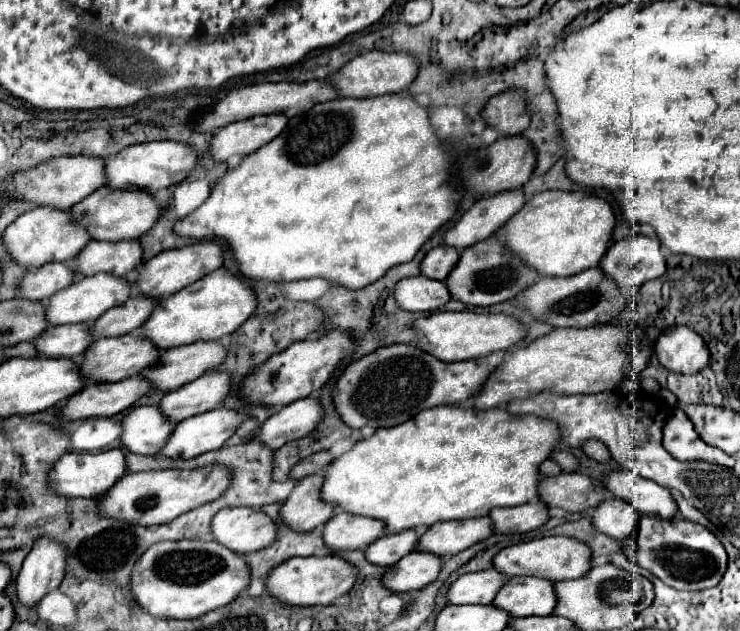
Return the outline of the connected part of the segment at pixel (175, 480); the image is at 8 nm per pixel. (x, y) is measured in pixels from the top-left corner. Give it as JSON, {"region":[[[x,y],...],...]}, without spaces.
{"region":[[[209,466],[199,470],[151,470],[125,474],[115,482],[111,490],[99,496],[99,514],[137,526],[159,526],[175,520],[177,516],[217,500],[229,486],[229,472],[221,466]]]}

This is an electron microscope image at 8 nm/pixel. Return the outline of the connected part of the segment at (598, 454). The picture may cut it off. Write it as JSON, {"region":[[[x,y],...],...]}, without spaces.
{"region":[[[589,440],[589,442],[585,442],[585,444],[581,446],[581,450],[583,450],[589,458],[599,460],[599,462],[605,462],[605,460],[611,458],[611,456],[609,456],[609,450],[605,448],[605,444],[599,444],[599,440]]]}

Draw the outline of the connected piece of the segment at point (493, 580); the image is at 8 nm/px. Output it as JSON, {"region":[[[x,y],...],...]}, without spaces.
{"region":[[[481,570],[459,576],[447,590],[447,604],[491,604],[505,576],[497,570]]]}

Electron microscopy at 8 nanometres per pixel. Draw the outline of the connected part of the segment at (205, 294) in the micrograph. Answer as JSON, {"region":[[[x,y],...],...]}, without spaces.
{"region":[[[217,268],[205,278],[185,286],[177,294],[171,294],[157,302],[151,318],[141,326],[141,336],[153,342],[155,348],[167,350],[173,346],[183,346],[199,340],[221,340],[235,332],[255,310],[257,300],[253,292],[245,286],[243,278],[233,276],[225,268]]]}

